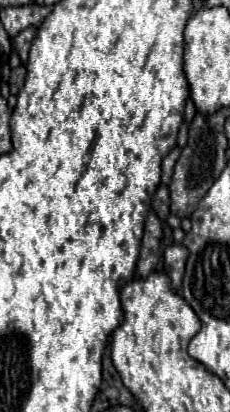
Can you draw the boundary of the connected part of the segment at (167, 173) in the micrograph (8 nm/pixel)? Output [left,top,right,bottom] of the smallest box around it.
[162,146,180,184]

